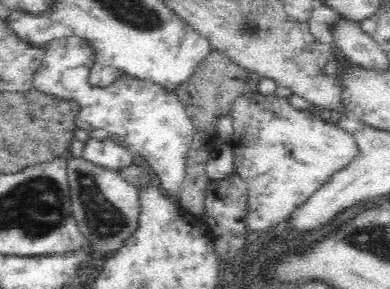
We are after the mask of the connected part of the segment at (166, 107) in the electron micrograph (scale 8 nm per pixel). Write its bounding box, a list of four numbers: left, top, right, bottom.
[33,36,192,203]

